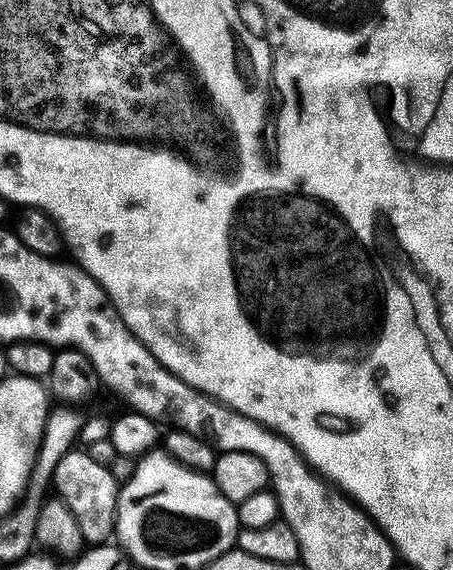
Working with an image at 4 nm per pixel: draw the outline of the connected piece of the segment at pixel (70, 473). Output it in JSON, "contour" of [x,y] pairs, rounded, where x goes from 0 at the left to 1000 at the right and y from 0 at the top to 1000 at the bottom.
{"contour":[[[157,789],[128,811],[115,849],[121,868],[150,889],[155,902],[163,902],[163,916],[172,916],[172,930],[188,956],[236,954],[249,946],[256,930],[260,851],[247,837],[245,821],[208,811],[192,789]]]}

